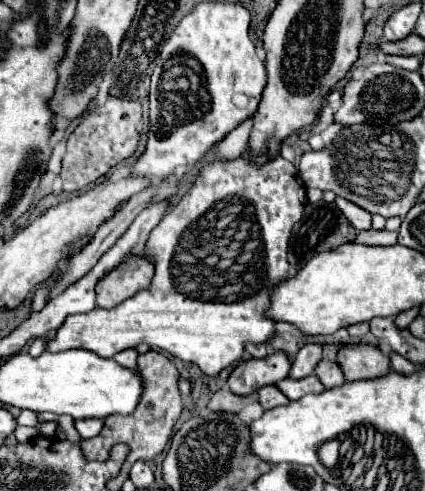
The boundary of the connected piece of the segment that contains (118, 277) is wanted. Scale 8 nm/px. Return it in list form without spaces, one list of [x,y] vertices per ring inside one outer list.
[[[131,256],[103,280],[97,282],[97,306],[115,308],[135,292],[145,290],[153,280],[153,264],[141,256]]]

